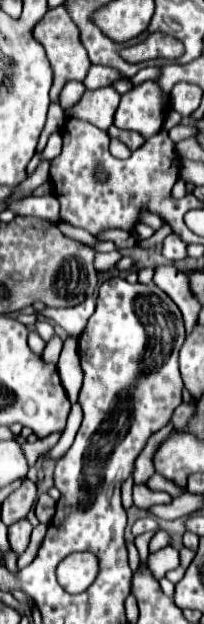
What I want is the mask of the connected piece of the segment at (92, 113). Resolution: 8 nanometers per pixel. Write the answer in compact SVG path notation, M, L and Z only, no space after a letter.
M114 86L86 90L82 100L72 110L68 110L66 116L88 120L90 124L108 132L108 128L114 122L114 112L118 108L118 102L120 102L120 94L116 92Z

